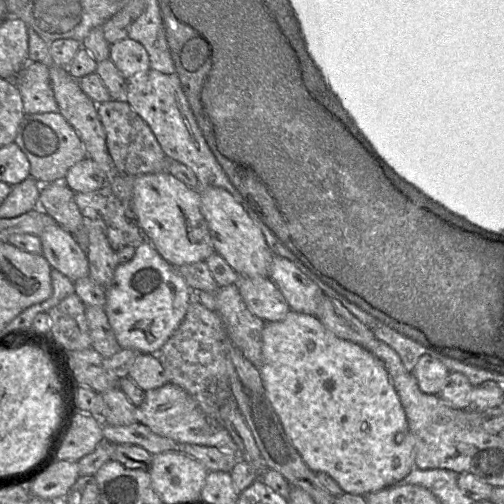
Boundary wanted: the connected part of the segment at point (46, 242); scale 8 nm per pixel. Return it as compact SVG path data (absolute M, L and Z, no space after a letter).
M60 225L47 227L39 236L42 255L52 269L60 271L72 282L89 275L89 263L74 236Z

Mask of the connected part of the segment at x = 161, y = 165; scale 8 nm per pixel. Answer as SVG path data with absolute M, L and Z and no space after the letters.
M125 99L100 103L97 105L97 113L105 130L108 152L119 173L138 176L168 170L168 158L154 133Z

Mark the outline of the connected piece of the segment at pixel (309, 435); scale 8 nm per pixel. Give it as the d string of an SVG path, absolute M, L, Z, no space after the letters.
M290 310L280 321L266 322L261 334L262 362L260 377L271 406L277 414L284 432L304 463L316 472L324 472L332 477L344 493L367 496L401 482L414 468L415 439L409 429L405 411L390 380L384 364L359 344L341 339L326 329L316 316Z

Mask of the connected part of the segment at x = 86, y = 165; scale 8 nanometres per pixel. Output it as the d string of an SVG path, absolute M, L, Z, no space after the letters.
M88 158L72 166L68 170L64 182L75 193L96 192L106 186L105 176Z

